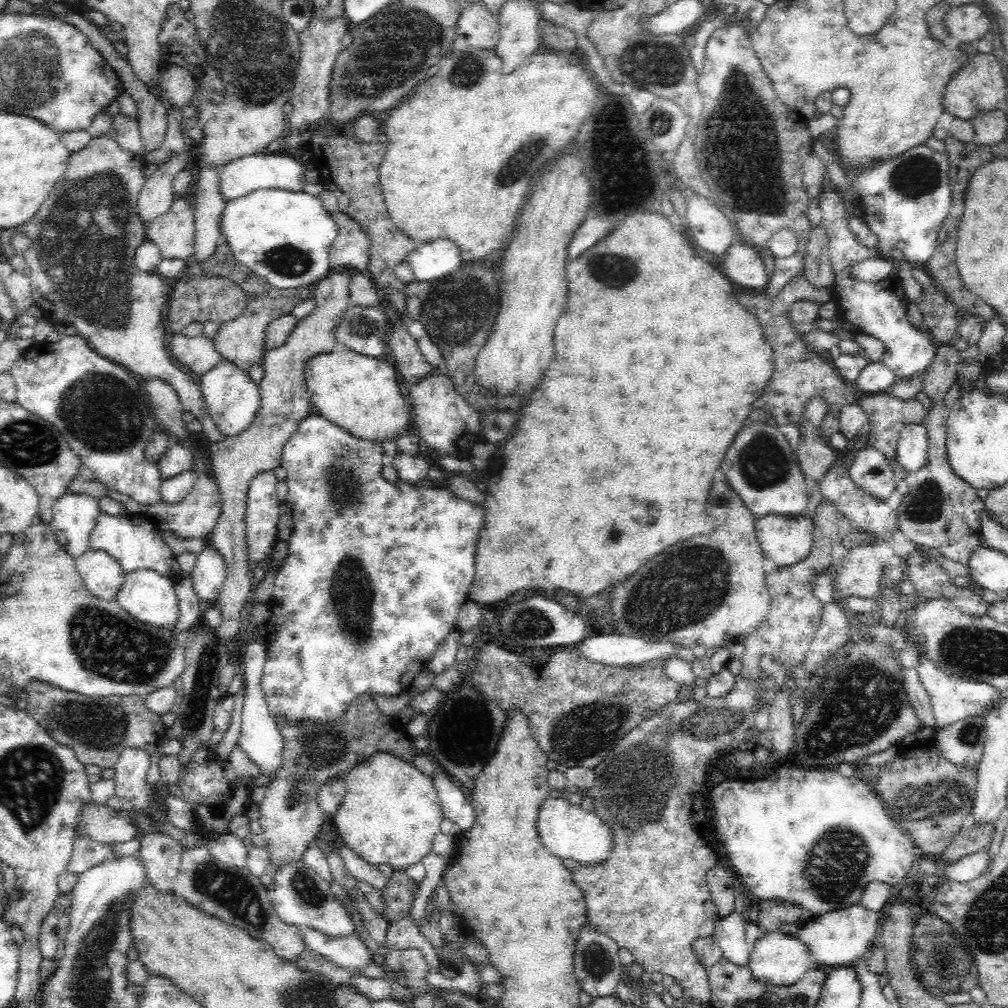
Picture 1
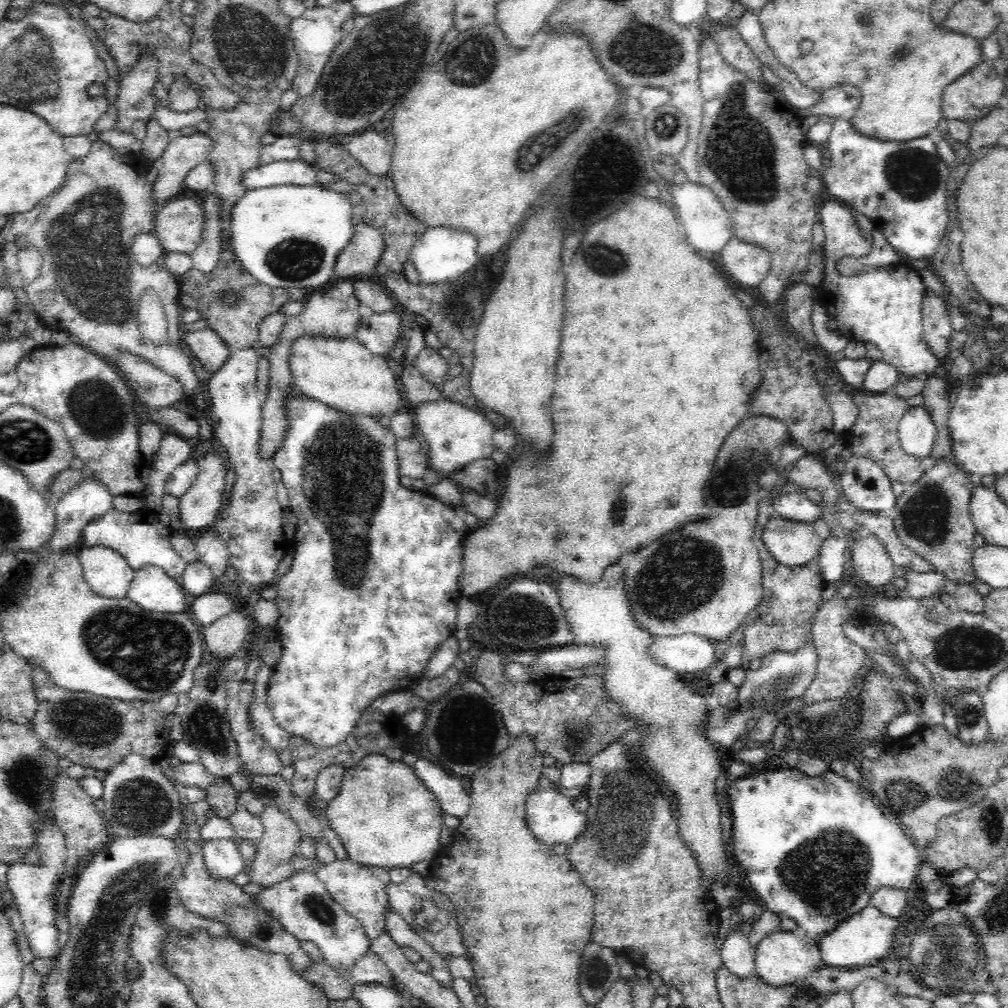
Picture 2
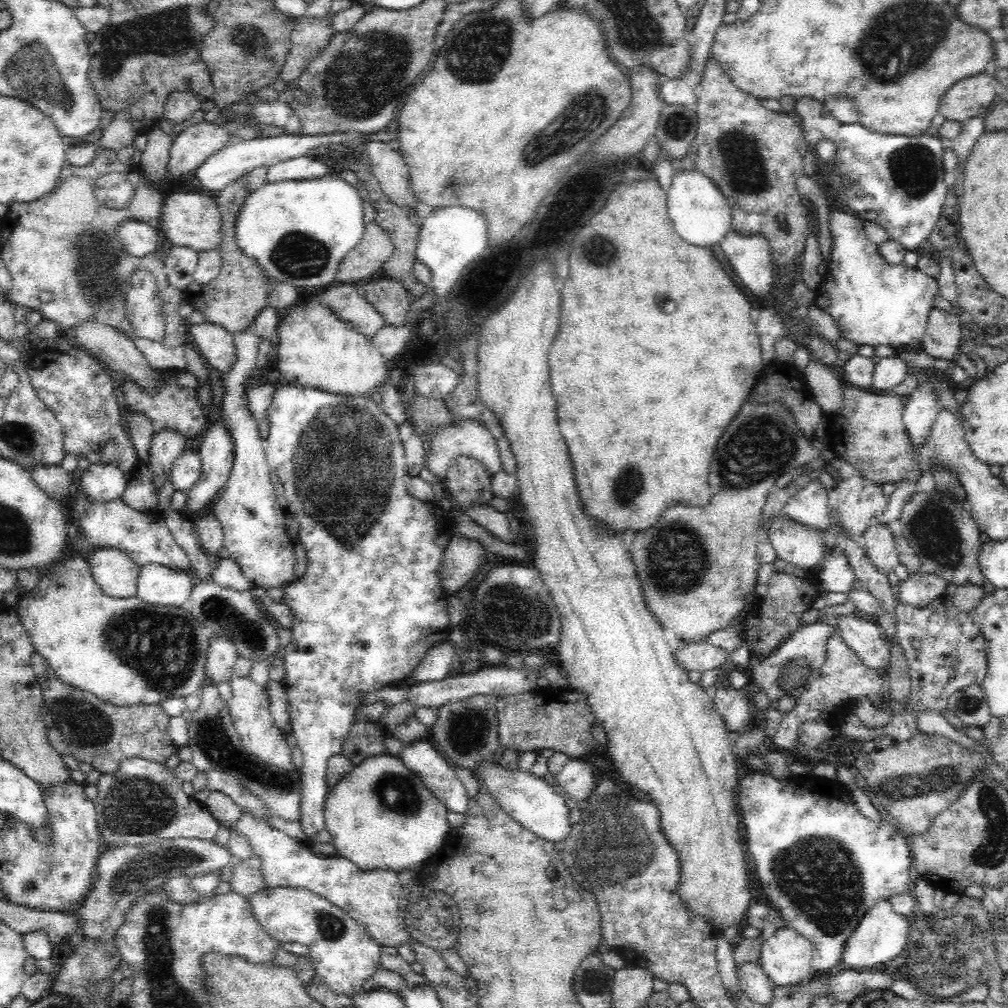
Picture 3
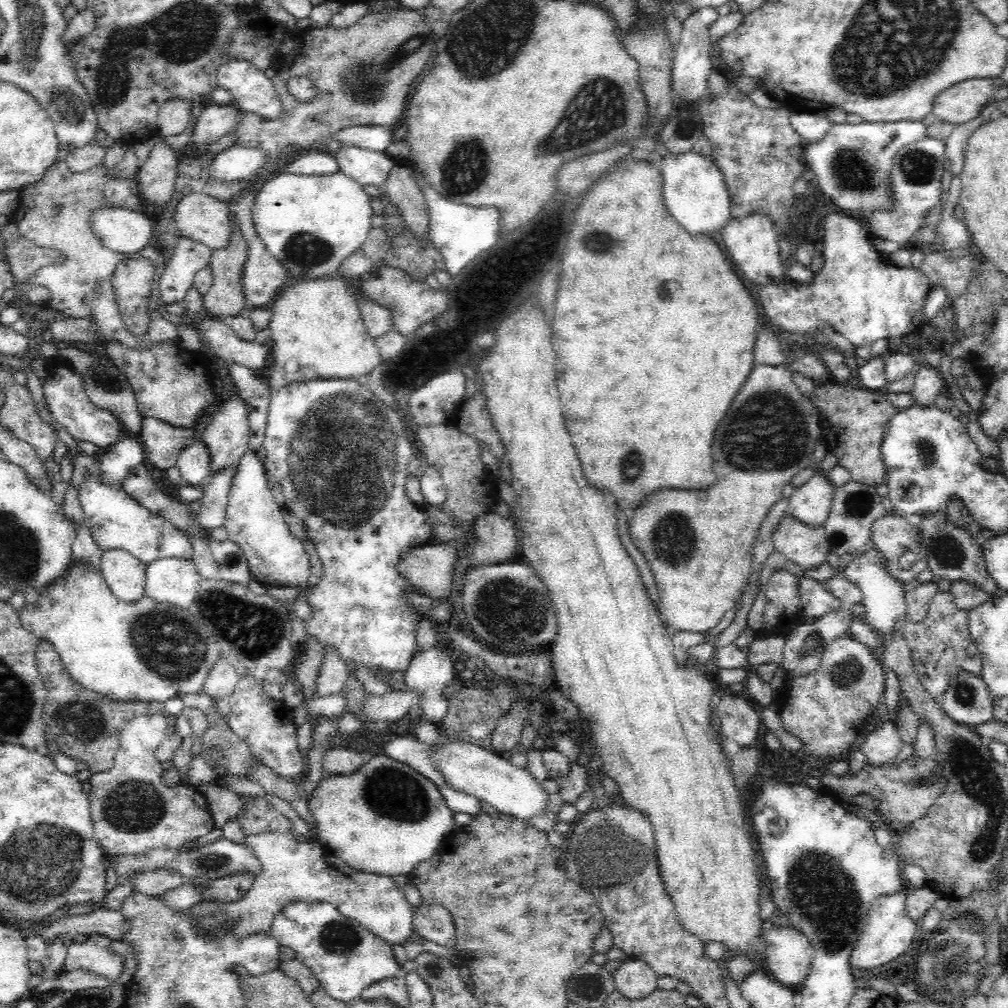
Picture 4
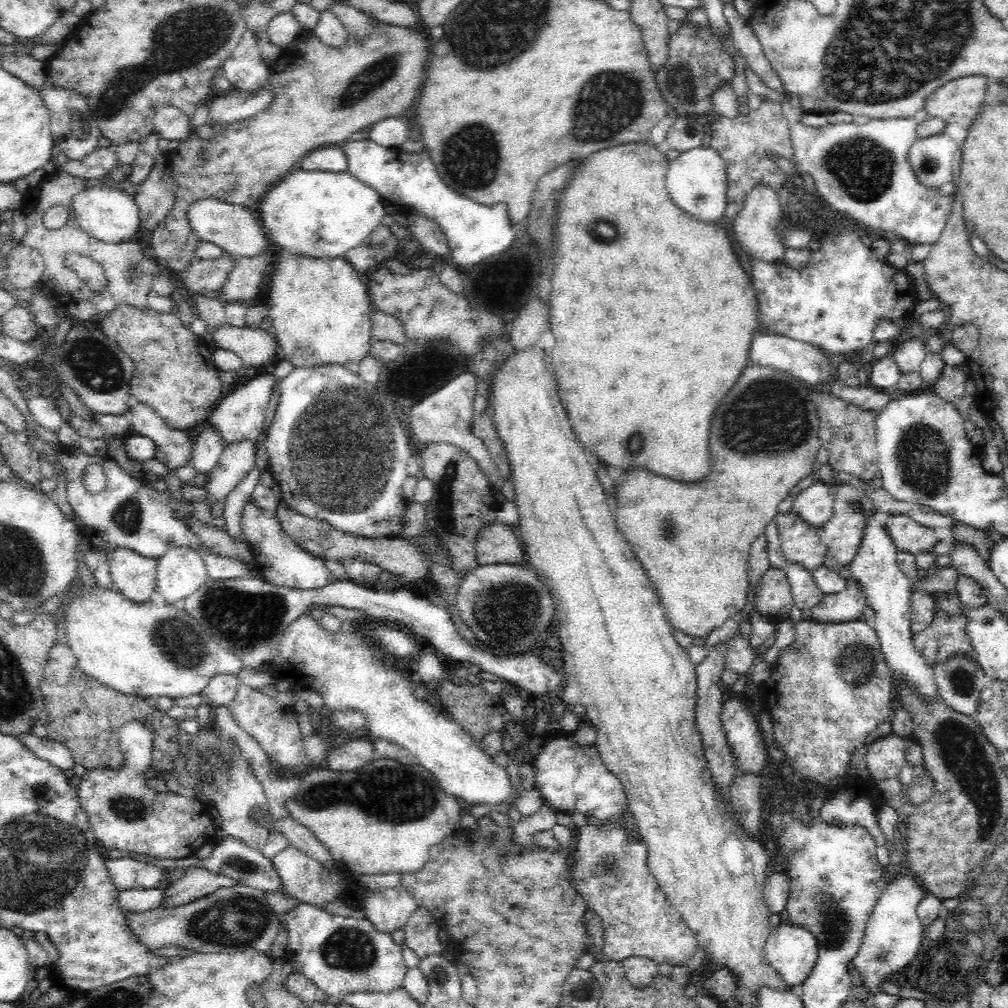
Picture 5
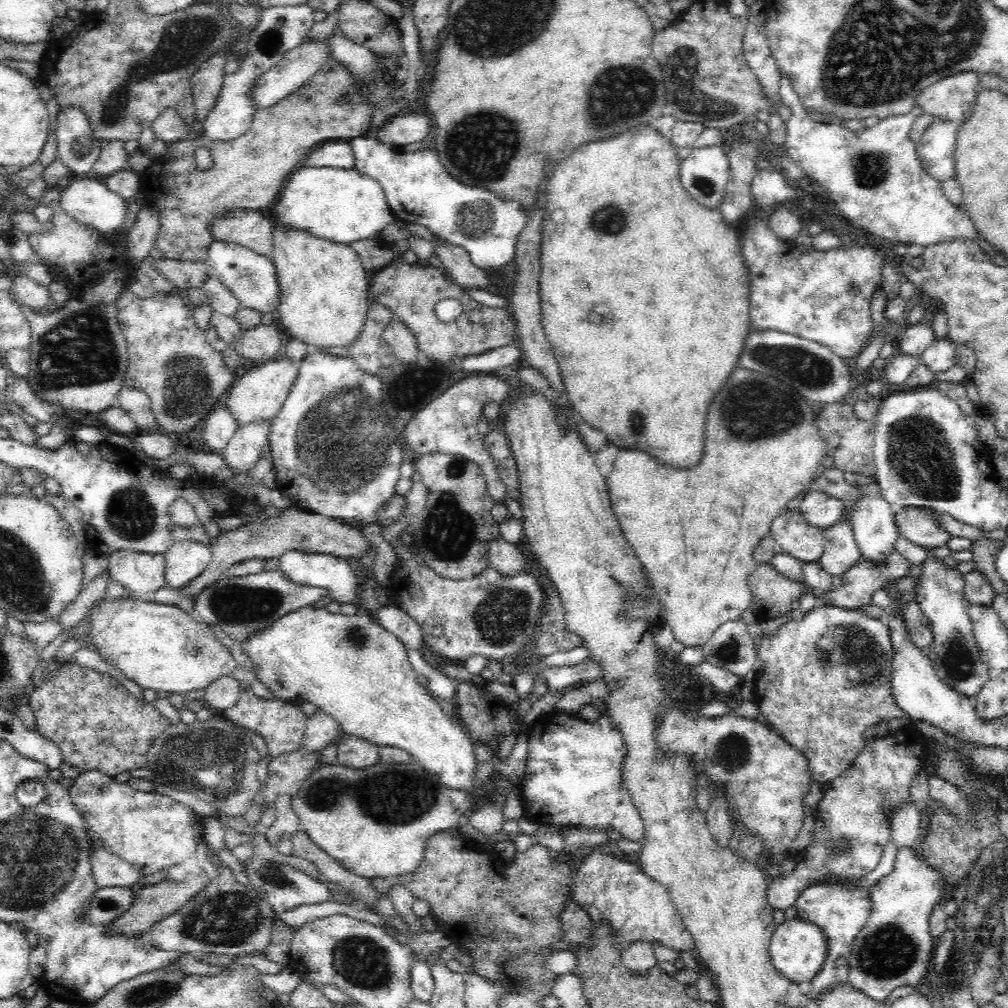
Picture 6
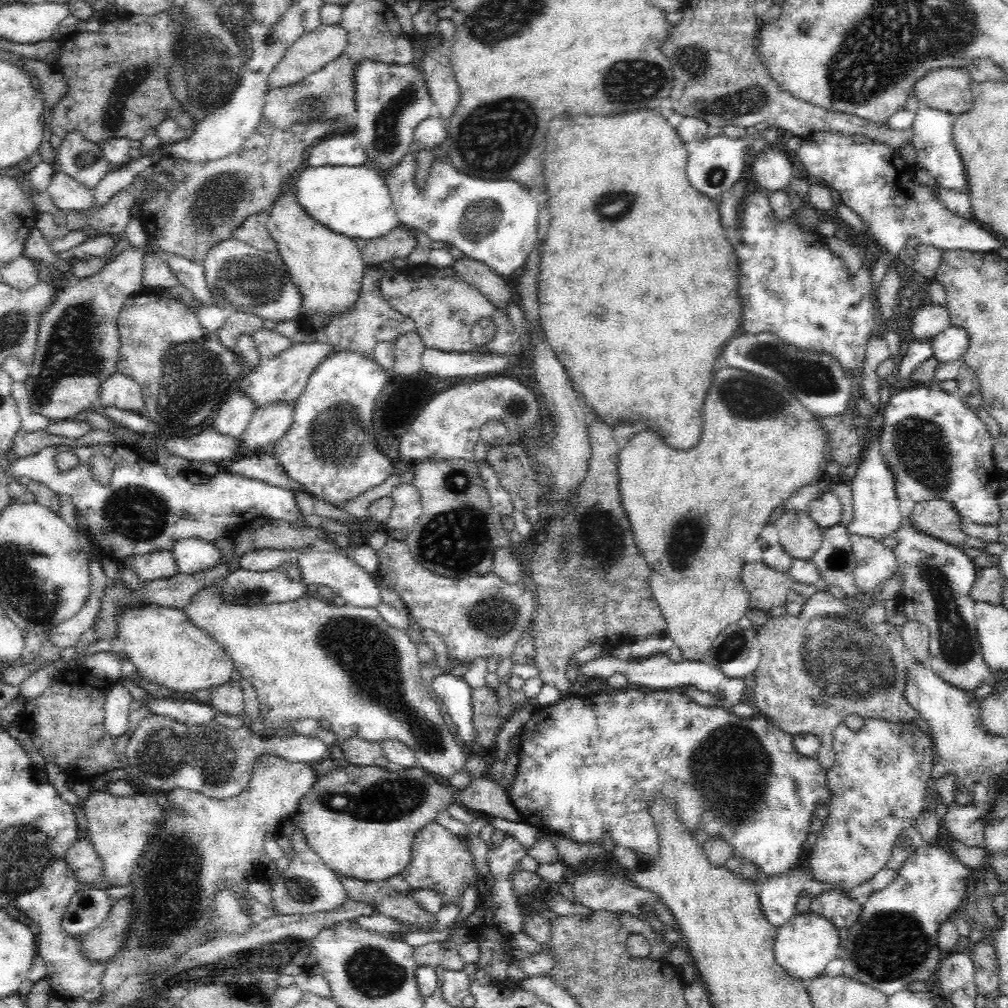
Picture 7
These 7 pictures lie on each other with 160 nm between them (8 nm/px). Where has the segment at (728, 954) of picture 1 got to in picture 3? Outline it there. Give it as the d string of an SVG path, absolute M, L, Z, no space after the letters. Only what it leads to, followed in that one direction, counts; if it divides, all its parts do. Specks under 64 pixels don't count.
M743 964L737 968L742 992L758 1005L769 1005L773 1001L775 985L760 965Z

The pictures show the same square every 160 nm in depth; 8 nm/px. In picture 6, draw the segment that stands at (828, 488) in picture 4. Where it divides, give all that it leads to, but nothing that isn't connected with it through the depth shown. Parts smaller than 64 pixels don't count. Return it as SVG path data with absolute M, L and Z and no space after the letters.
M814 491L805 494L799 510L812 526L825 530L841 519L843 504L837 498Z

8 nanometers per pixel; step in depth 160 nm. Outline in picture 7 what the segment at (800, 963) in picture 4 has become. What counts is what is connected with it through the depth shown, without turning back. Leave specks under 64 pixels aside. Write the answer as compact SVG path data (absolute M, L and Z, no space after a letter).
M796 914L792 920L777 930L774 952L776 962L790 976L801 981L813 981L814 978L824 975L829 962L841 956L839 930L833 922L819 914Z

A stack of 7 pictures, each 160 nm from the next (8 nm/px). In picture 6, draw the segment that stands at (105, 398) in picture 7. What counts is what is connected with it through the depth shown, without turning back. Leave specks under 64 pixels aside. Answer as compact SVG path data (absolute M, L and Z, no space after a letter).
M123 386L116 394L115 406L127 412L136 423L138 430L148 428L156 430L156 421L150 410L150 399L148 395L139 388Z

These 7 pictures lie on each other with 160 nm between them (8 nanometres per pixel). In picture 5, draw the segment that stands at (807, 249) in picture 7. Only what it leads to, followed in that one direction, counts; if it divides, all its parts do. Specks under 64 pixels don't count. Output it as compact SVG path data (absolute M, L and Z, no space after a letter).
M842 230L840 234L836 234L834 238L826 240L822 244L820 250L812 252L810 255L810 260L806 266L802 268L794 268L793 266L788 266L783 259L774 260L770 262L769 260L762 260L761 258L752 258L751 262L751 278L756 293L756 298L758 301L758 328L760 331L764 331L764 328L768 332L774 332L774 334L780 334L784 336L789 336L790 338L795 338L796 340L801 340L802 342L807 342L808 344L814 344L822 350L826 350L830 354L845 354L851 355L853 352L859 351L862 348L866 348L870 342L873 342L873 332L874 326L882 318L890 319L892 321L899 321L906 315L911 315L914 311L916 304L916 286L915 283L910 280L910 278L904 275L902 269L897 269L892 267L888 262L882 262L877 257L874 256L870 247L865 246L862 240L858 238L856 232L850 232L850 230Z

